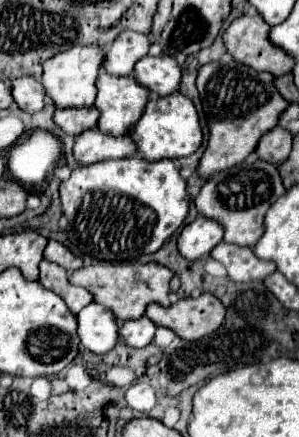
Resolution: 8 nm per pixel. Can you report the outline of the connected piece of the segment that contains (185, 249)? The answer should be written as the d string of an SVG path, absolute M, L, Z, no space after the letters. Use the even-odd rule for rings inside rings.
M198 216L192 224L184 226L178 238L178 250L186 260L198 260L212 252L224 238L220 222Z

